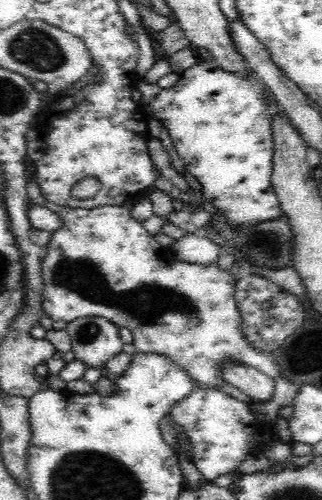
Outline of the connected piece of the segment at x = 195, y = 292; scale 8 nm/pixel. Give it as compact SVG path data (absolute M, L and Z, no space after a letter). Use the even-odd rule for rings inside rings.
M30 180L26 190L31 203L50 209L62 221L61 228L50 232L47 255L41 263L45 283L42 311L54 323L75 321L79 317L103 317L118 327L131 330L135 351L169 356L203 390L219 390L221 385L227 384L220 376L220 365L226 361L255 367L269 377L281 375L273 354L251 347L241 330L243 318L235 300L238 279L231 271L219 269L217 263L199 265L175 258L171 247L161 246L141 222L131 217L125 206L101 205L89 209L60 206L49 201L40 185Z

